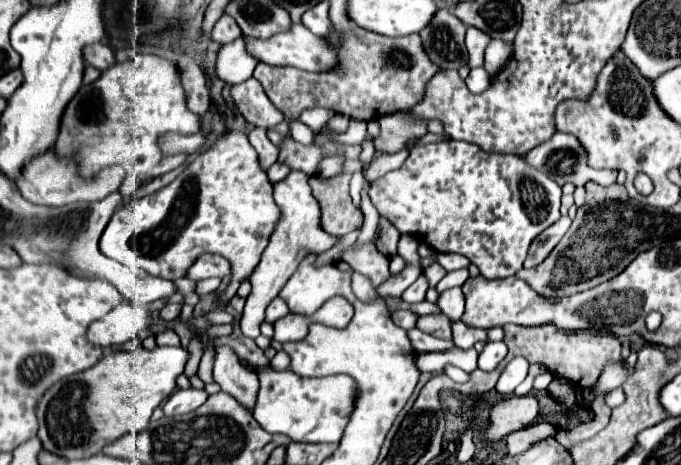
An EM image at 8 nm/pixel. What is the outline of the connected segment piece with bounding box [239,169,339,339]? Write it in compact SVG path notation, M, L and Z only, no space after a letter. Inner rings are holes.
M291 171L283 181L275 183L275 193L273 193L279 209L281 209L281 219L279 219L279 227L275 229L275 233L271 235L271 241L267 245L267 249L263 251L263 259L259 261L259 267L253 271L251 275L251 285L253 291L247 297L245 303L245 311L241 317L241 331L243 335L255 339L259 337L259 325L265 319L265 309L271 303L271 299L277 297L279 287L283 287L283 283L293 275L295 267L301 263L303 255L311 253L311 251L327 251L331 247L335 247L339 243L339 237L327 233L321 227L321 211L319 211L319 203L317 199L311 195L311 187L309 187L309 175L305 175L303 171Z

